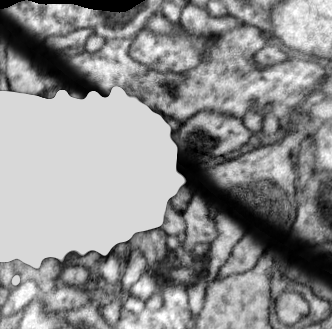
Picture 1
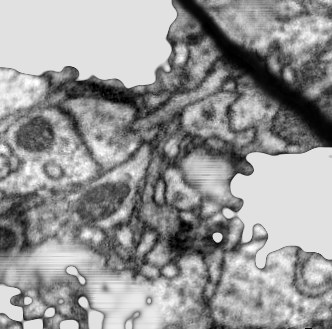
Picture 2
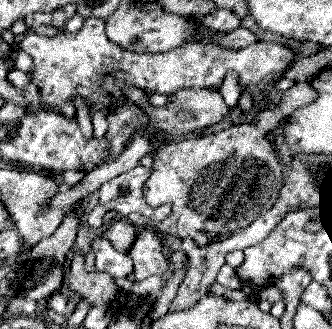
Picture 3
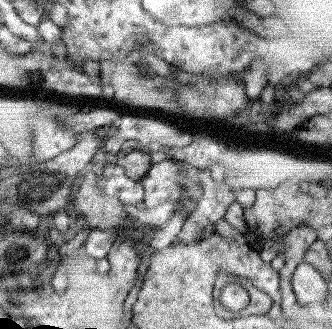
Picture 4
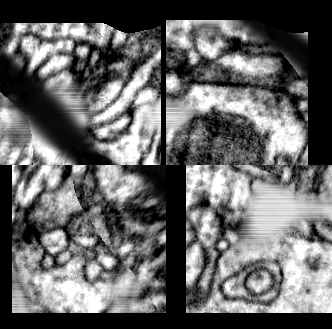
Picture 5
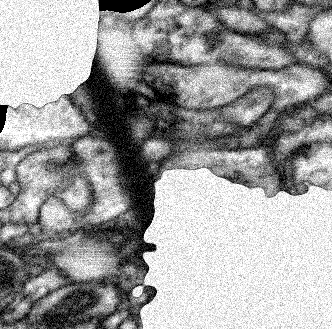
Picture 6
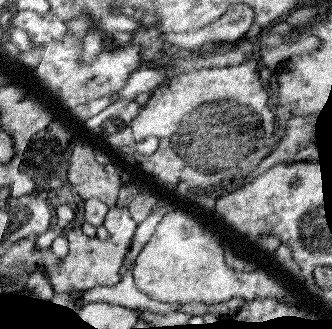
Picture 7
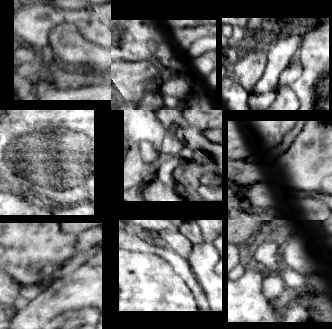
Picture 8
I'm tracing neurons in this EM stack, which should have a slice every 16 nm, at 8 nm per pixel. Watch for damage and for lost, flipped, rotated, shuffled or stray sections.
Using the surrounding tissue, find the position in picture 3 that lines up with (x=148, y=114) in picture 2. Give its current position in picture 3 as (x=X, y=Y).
(x=69, y=190)

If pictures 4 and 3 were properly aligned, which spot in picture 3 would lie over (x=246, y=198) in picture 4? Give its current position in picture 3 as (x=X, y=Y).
(x=235, y=257)

